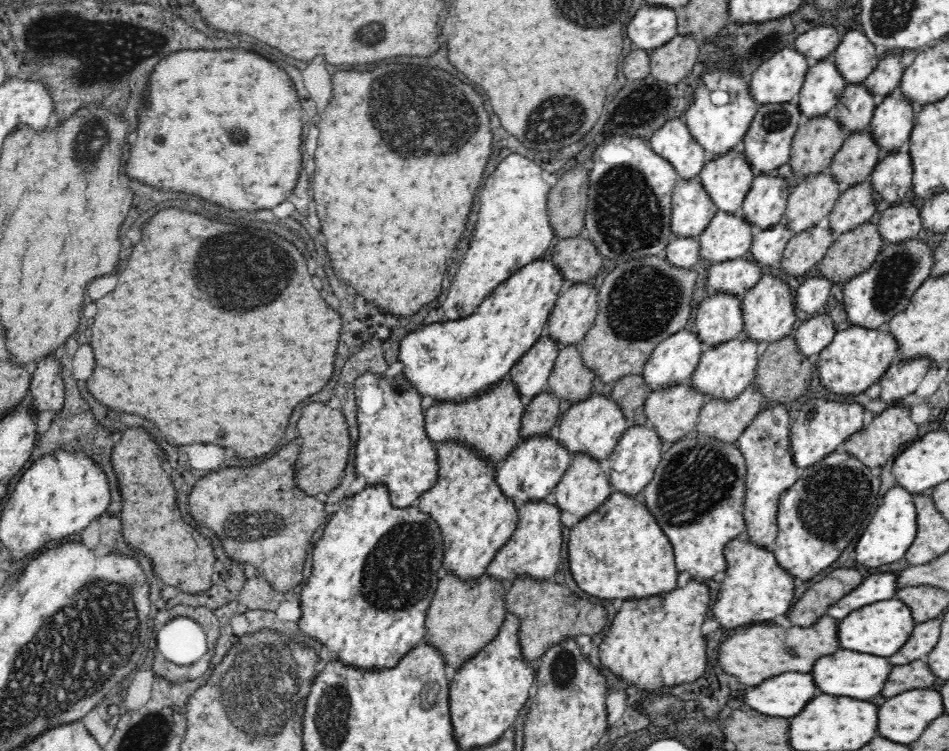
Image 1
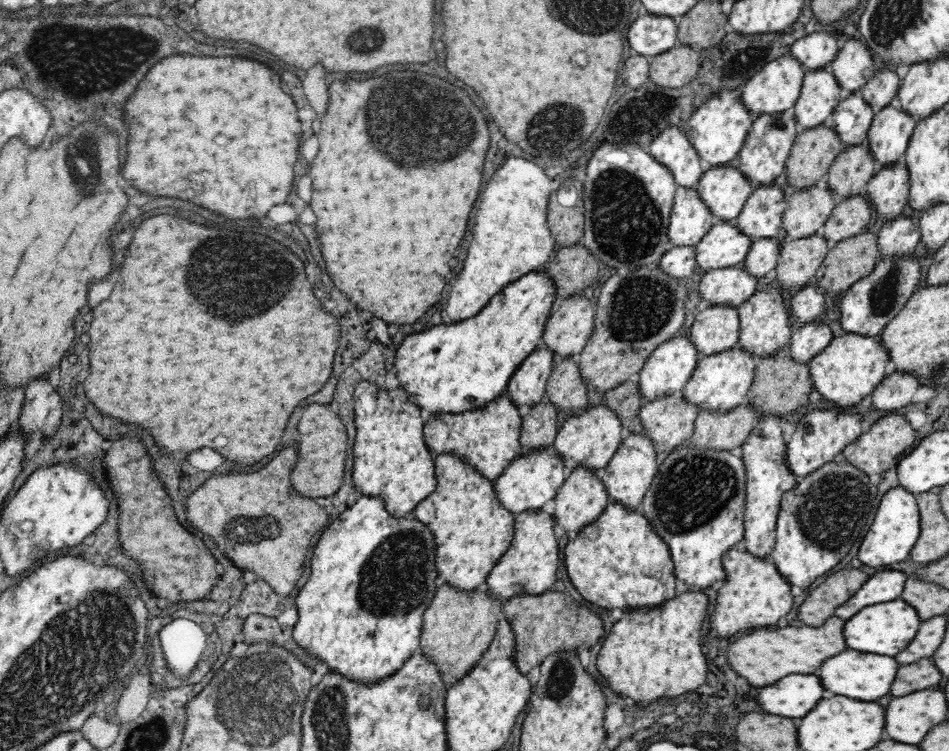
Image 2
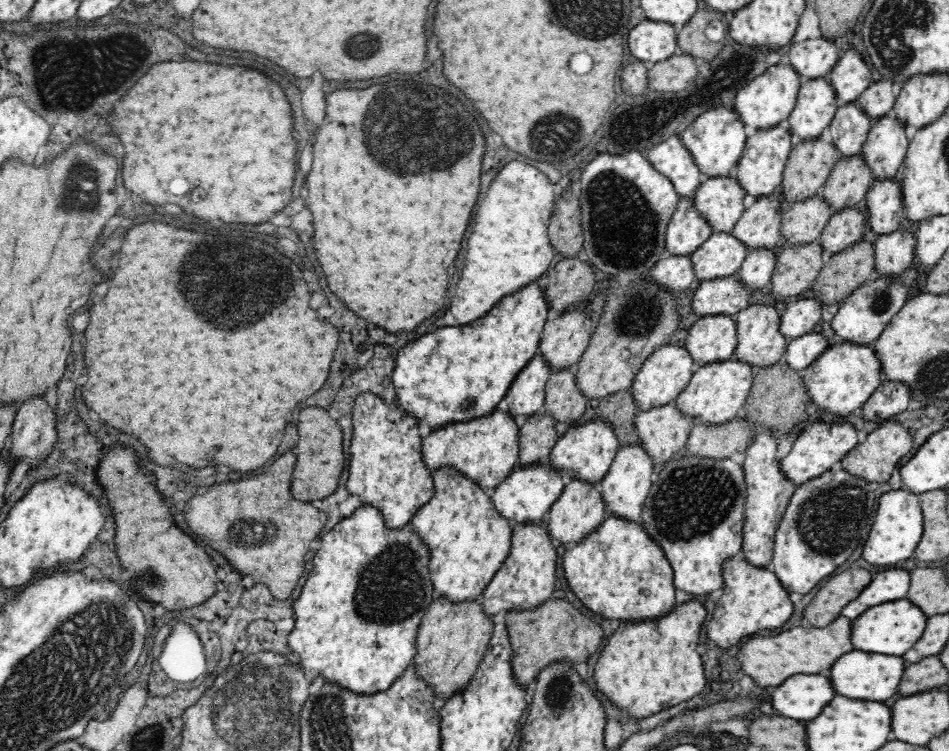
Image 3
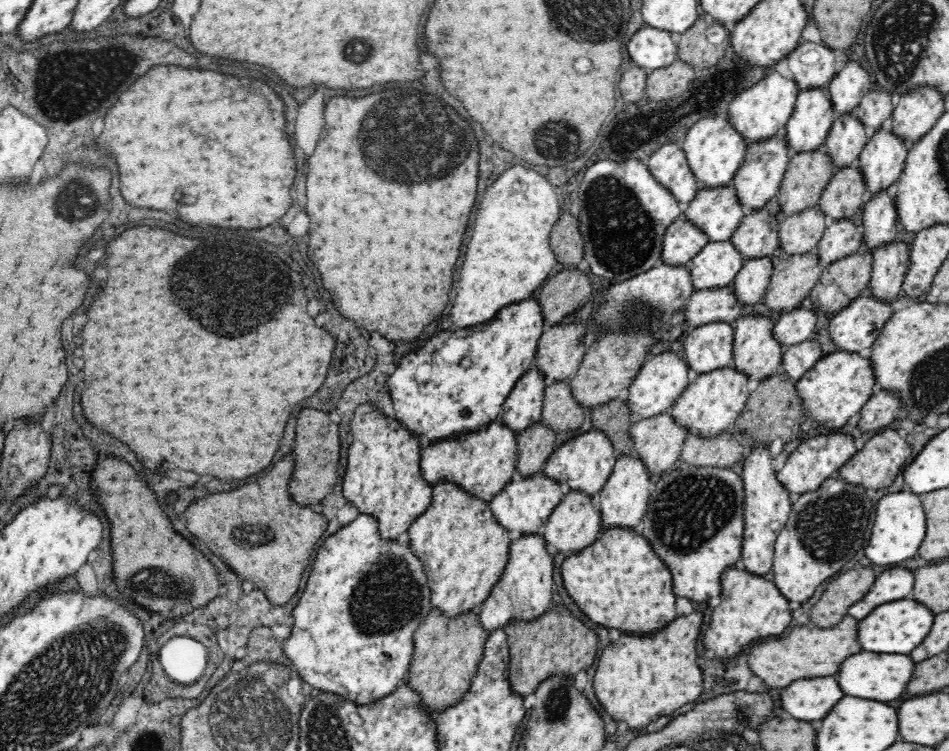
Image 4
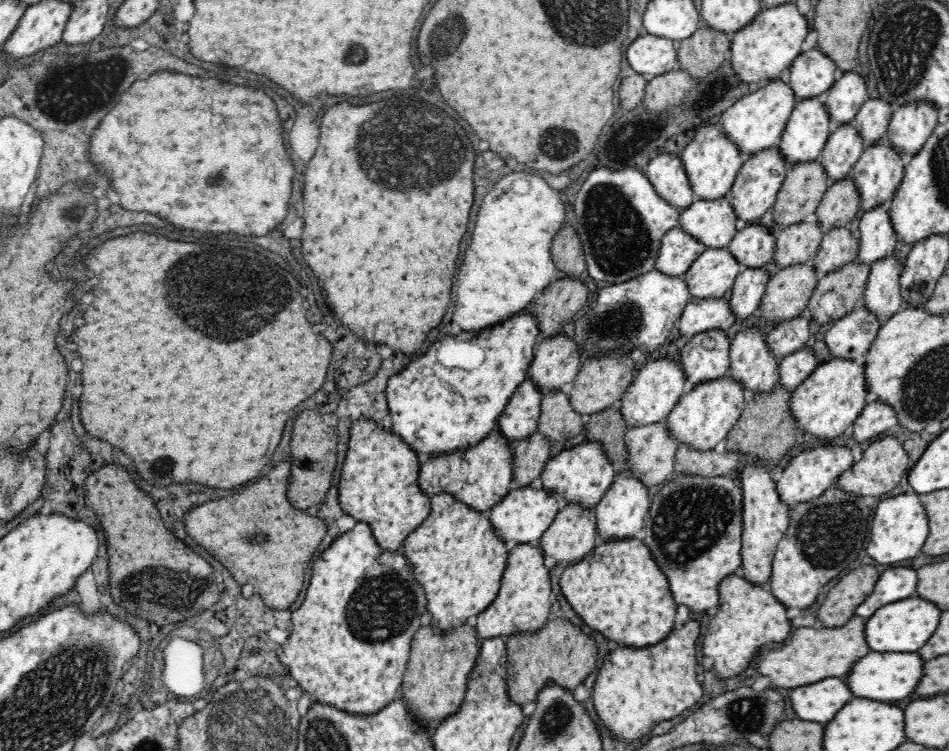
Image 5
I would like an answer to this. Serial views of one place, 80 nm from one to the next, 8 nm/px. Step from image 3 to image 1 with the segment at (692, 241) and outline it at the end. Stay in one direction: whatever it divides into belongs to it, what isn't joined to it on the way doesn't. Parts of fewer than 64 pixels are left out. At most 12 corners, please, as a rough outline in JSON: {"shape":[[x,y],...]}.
{"shape":[[698,178],[676,183],[674,238],[698,239],[717,211]]}

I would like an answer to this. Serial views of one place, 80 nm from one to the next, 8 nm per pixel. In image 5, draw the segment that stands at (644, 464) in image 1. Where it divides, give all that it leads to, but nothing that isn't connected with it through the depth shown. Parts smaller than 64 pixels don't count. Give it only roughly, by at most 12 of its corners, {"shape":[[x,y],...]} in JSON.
{"shape":[[617,473],[592,510],[598,543],[640,537],[650,494]]}

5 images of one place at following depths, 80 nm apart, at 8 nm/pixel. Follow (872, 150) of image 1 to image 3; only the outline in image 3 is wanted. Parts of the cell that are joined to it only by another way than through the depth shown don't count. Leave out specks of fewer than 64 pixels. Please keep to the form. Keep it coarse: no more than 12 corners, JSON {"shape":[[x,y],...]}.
{"shape":[[854,155],[834,166],[820,196],[831,215],[865,200],[872,173]]}

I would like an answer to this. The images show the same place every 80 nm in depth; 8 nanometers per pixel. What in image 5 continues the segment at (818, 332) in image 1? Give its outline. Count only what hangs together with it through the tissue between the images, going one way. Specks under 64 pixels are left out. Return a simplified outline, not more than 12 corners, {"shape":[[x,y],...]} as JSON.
{"shape":[[812,349],[778,361],[778,384],[792,394],[817,367]]}

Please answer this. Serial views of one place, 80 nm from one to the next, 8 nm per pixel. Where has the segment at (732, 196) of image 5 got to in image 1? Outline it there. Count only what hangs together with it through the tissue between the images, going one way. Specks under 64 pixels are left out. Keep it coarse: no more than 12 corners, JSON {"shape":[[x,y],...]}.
{"shape":[[799,97],[760,105],[741,150],[755,177],[789,163]]}

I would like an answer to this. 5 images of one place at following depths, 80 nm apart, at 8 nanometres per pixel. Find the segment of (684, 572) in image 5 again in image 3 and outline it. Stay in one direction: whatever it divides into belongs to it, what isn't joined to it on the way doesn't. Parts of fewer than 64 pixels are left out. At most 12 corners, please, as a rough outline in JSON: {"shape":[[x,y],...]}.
{"shape":[[681,453],[639,523],[674,588],[723,587],[742,548],[746,481],[730,459]]}

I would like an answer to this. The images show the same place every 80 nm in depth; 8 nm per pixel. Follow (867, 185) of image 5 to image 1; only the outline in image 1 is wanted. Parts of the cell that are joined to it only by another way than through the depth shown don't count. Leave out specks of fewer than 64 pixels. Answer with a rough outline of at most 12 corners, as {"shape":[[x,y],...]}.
{"shape":[[887,96],[868,132],[882,157],[908,145],[910,101]]}

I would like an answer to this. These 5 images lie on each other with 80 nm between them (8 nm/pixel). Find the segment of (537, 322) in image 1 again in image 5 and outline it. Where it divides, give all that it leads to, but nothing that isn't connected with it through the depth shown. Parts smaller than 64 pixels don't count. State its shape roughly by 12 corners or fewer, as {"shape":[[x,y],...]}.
{"shape":[[527,309],[388,379],[390,430],[439,457],[497,428],[539,343]]}

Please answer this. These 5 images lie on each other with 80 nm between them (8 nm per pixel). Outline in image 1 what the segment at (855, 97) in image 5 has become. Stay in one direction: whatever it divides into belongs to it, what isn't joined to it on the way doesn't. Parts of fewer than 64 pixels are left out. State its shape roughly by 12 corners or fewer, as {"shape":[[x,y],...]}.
{"shape":[[860,30],[844,34],[832,58],[847,85],[880,61]]}

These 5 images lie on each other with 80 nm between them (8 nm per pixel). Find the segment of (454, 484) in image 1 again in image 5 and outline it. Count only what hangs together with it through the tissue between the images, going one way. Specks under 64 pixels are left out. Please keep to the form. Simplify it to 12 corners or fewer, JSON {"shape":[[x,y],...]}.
{"shape":[[448,493],[401,552],[439,636],[486,612],[509,555]]}

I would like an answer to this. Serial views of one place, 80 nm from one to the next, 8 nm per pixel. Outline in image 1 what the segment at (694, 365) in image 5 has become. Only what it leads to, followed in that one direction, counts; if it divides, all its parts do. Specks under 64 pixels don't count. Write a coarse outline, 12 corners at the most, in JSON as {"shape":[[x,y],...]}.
{"shape":[[712,293],[694,323],[704,349],[739,338],[741,301]]}

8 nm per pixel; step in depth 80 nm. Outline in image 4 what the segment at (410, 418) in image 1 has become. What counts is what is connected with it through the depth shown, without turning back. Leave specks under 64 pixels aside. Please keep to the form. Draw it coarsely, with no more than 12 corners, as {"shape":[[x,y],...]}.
{"shape":[[370,404],[349,425],[342,495],[404,538],[428,510],[418,439]]}

